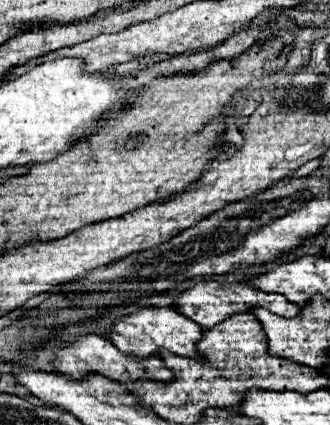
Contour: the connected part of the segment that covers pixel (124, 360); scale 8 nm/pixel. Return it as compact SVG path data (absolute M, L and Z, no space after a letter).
M86 335L82 339L76 339L74 343L62 347L58 351L56 369L64 375L70 375L72 379L84 379L88 373L98 373L98 375L104 375L106 379L120 381L120 383L134 383L134 381L142 381L142 379L162 381L162 383L174 381L174 373L170 373L170 369L164 367L164 361L160 357L138 359L138 357L126 355L126 353L118 351L108 339L102 339L98 335Z

